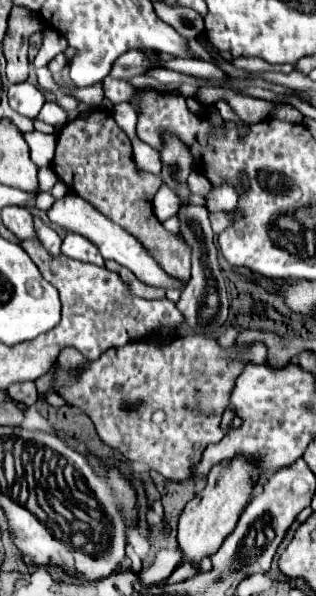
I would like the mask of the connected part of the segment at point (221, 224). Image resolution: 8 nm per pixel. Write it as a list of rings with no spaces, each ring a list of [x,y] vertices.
[[[224,212],[210,213],[209,218],[212,229],[216,235],[220,234],[232,223],[232,217],[226,215]]]

